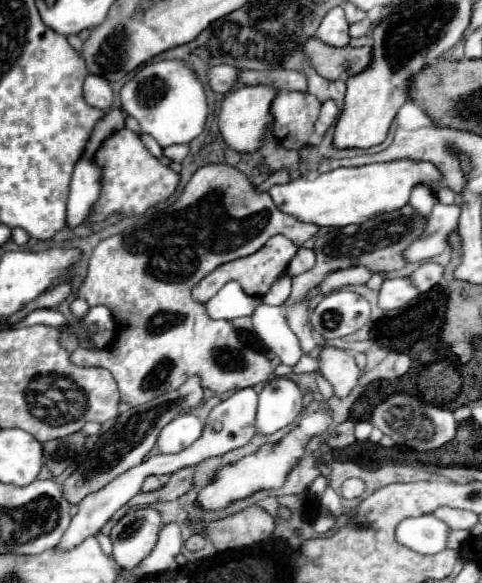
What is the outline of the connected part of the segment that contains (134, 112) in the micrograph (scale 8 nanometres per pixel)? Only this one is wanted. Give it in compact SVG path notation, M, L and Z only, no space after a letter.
M161 60L145 64L121 88L119 98L123 110L141 124L141 132L151 134L161 148L173 144L189 144L205 128L207 120L205 88L197 80L195 72L181 60Z

